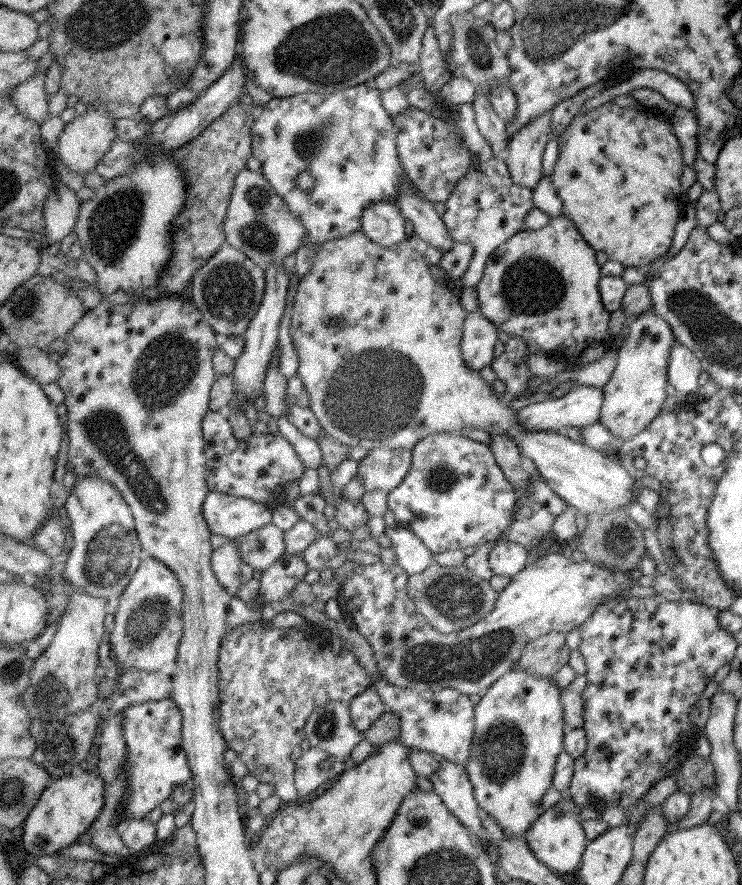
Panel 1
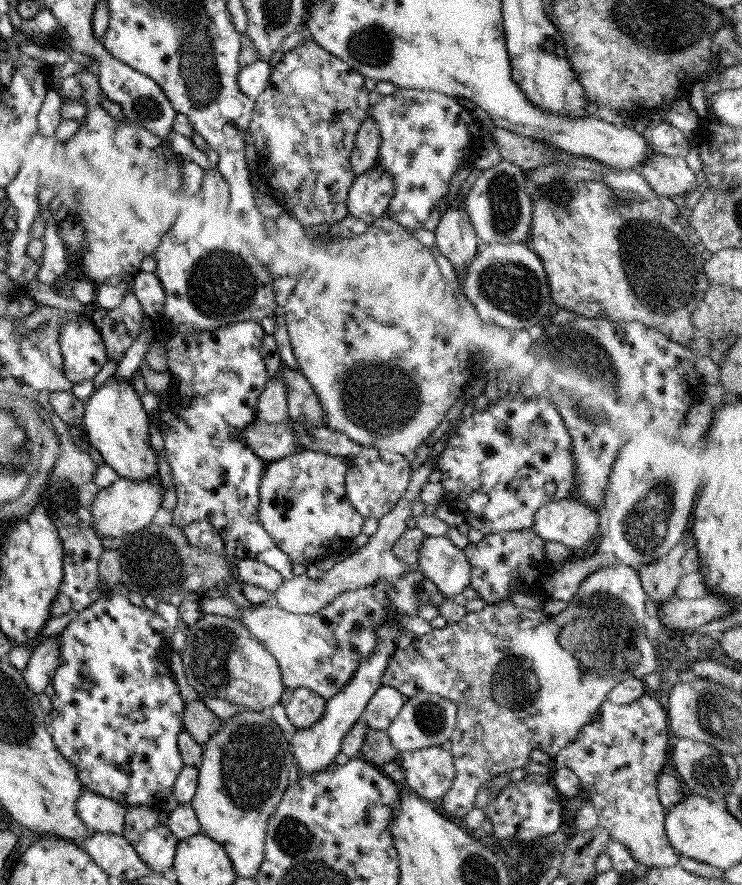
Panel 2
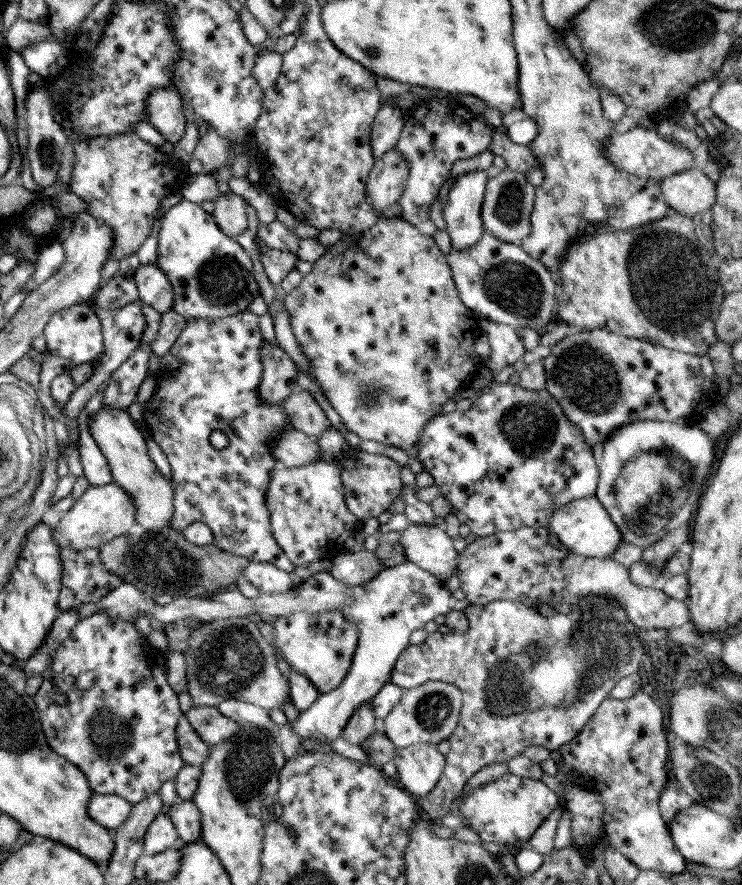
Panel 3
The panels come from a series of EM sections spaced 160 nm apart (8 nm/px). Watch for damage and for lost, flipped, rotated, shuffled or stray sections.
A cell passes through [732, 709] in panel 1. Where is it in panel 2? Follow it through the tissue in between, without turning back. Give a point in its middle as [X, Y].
[40, 673]

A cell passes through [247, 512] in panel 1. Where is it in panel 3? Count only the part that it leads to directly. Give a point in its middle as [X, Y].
[583, 526]

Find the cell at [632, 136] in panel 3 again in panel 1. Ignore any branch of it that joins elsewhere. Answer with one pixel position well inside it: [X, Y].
[293, 41]

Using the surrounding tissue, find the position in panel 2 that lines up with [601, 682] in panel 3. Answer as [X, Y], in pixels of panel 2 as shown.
[608, 685]

